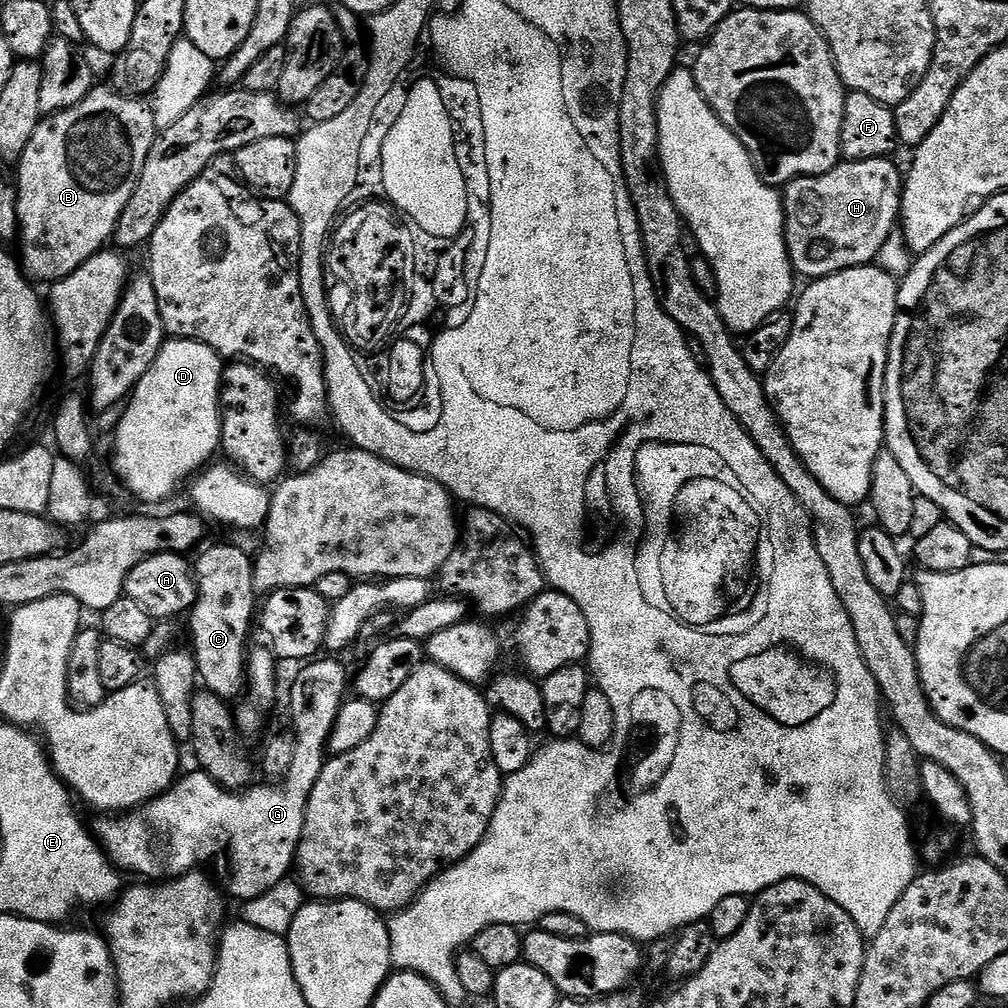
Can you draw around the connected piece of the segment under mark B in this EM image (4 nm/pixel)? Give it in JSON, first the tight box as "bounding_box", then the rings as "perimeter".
{"bounding_box":[14,86,157,282],"perimeter":[[[105,86],[105,88],[93,87],[92,92],[86,94],[86,98],[82,98],[82,102],[78,102],[76,106],[70,106],[66,110],[56,112],[52,116],[44,116],[41,119],[40,125],[34,130],[34,134],[26,146],[26,150],[20,155],[18,161],[20,169],[17,170],[16,176],[14,175],[18,245],[20,244],[18,260],[22,265],[24,275],[29,280],[33,282],[39,282],[39,280],[55,282],[66,278],[71,272],[78,270],[78,266],[82,266],[82,262],[89,260],[95,252],[101,251],[107,245],[104,244],[107,240],[109,243],[115,237],[118,218],[122,218],[122,210],[126,210],[126,202],[130,202],[130,194],[134,194],[134,186],[142,174],[142,166],[146,166],[146,154],[150,154],[152,139],[155,138],[157,131],[156,123],[152,118],[152,109],[143,99],[124,96],[111,86]]]}

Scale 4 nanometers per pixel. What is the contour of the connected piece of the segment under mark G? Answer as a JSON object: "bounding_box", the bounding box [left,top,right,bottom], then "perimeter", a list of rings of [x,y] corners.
{"bounding_box":[94,658,350,902],"perimeter":[[[316,658],[311,662],[305,663],[303,667],[301,667],[304,669],[297,674],[296,681],[292,684],[292,697],[289,698],[288,704],[292,707],[292,724],[290,724],[290,730],[296,736],[296,745],[294,746],[294,758],[290,762],[290,774],[286,774],[286,778],[279,782],[260,782],[260,785],[257,783],[255,786],[249,787],[246,794],[233,794],[229,789],[221,788],[218,782],[214,782],[214,778],[210,778],[210,774],[206,774],[199,770],[193,770],[193,772],[185,771],[167,792],[162,793],[161,796],[157,796],[156,799],[144,805],[143,808],[137,808],[127,814],[101,815],[99,817],[100,821],[96,824],[96,828],[94,824],[94,835],[100,847],[103,848],[104,853],[108,856],[108,859],[116,865],[121,873],[127,874],[127,872],[133,872],[136,878],[147,878],[149,881],[156,882],[161,878],[184,876],[187,872],[193,871],[197,866],[204,866],[207,860],[212,860],[215,856],[224,856],[228,852],[228,888],[226,884],[226,892],[231,899],[233,896],[237,902],[258,898],[258,894],[266,894],[266,890],[278,886],[278,882],[289,879],[290,873],[293,871],[296,862],[296,851],[302,842],[302,830],[306,822],[306,806],[310,798],[310,790],[314,790],[314,782],[318,782],[318,774],[322,774],[324,762],[329,759],[328,739],[334,730],[334,722],[338,718],[340,708],[344,705],[346,699],[346,693],[344,693],[344,691],[346,691],[347,688],[349,691],[350,688],[350,672],[348,676],[347,670],[336,661],[339,659],[320,659],[321,658]]]}

